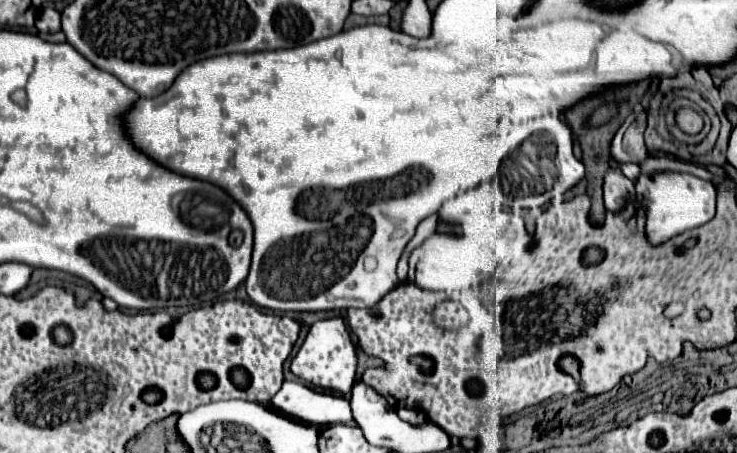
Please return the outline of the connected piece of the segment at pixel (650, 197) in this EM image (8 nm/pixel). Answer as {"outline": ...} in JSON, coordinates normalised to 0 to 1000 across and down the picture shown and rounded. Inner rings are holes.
{"outline":[[[890,382],[868,386],[863,400],[863,426],[871,430],[877,457],[877,519],[882,541],[898,541],[901,532],[923,519],[925,510],[961,492],[972,470],[972,417],[966,404],[953,400],[934,382]]]}

